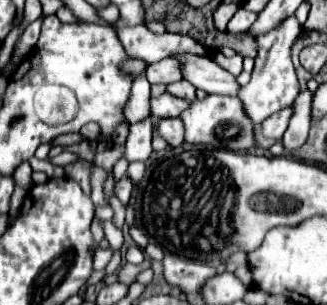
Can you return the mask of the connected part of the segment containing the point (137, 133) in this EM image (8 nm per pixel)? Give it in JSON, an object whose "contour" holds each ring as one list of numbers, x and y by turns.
{"contour":[[147,118,145,122,139,122,139,124,131,124,125,158,129,162,131,160,147,160,151,152,153,152,153,148,151,148,151,118]]}

